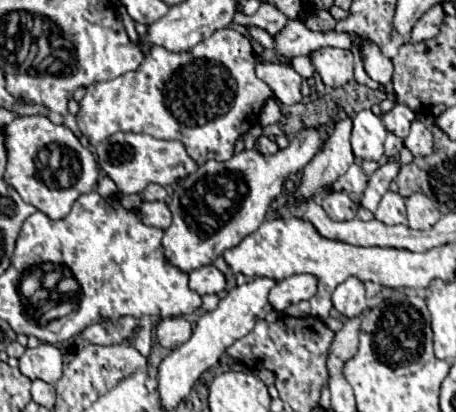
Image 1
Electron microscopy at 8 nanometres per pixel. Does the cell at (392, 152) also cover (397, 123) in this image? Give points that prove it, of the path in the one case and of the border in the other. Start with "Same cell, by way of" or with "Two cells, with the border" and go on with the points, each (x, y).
Two cells, with the border (388, 132), (393, 132), (393, 134), (396, 134), (397, 136), (399, 136), (399, 138), (404, 139)

